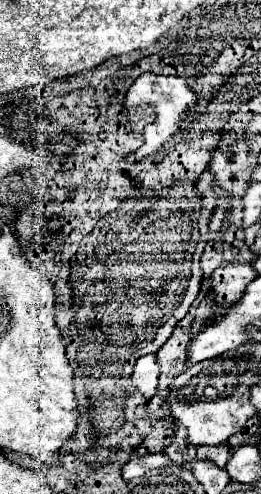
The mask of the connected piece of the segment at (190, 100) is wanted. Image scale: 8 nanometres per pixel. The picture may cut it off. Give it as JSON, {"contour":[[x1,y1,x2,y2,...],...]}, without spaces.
{"contour":[[144,72,136,82,130,86,126,94,126,108,136,108,136,106,154,106,158,112,158,120,144,130,144,144,138,148,138,152,126,156,128,162,138,162,146,156,154,156,156,150,168,142,180,128,180,124,186,122,186,114,196,106,196,94,188,88,188,82,178,76,158,76,152,72]]}

